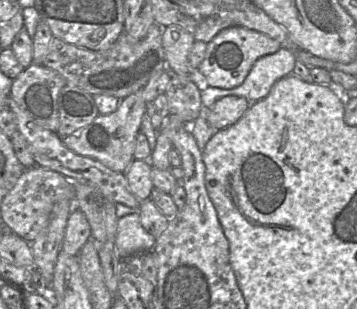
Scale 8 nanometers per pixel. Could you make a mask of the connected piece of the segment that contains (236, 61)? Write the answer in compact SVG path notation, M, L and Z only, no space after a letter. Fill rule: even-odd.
M239 26L228 27L207 43L205 56L196 70L196 76L203 85L232 89L243 83L258 58L273 54L281 47L277 40L261 32Z

